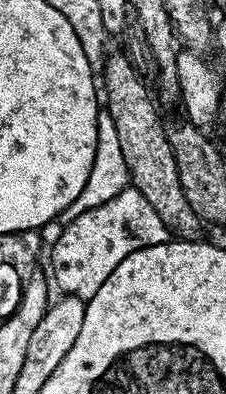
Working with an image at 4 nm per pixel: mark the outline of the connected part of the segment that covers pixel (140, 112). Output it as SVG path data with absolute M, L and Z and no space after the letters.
M110 53L105 56L105 67L100 79L101 82L102 79L106 82L104 109L116 124L116 138L119 139L120 150L124 153L124 165L128 165L131 184L137 191L144 193L144 198L152 204L152 209L160 213L160 221L164 221L164 225L177 238L197 240L200 220L192 205L188 205L188 197L184 197L180 173L176 169L176 157L172 153L172 145L168 145L167 124L162 123L158 116L159 104L151 88L150 91L146 88L149 87L147 80L138 74L130 56L125 53Z

